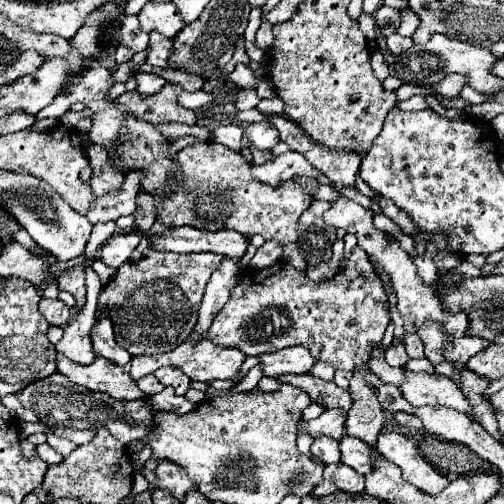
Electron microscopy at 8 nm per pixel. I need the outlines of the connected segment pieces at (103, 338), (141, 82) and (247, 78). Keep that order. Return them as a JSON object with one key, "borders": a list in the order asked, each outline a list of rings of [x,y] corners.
{"borders":[[[[104,316],[92,332],[92,342],[94,342],[94,352],[110,362],[116,362],[118,366],[124,366],[132,360],[132,356],[120,348],[114,340],[114,332],[112,332],[112,322],[108,320],[108,316]]],[[[136,74],[134,78],[138,84],[136,92],[140,92],[140,94],[156,94],[166,84],[166,80],[156,74]]],[[[238,64],[236,68],[234,68],[234,72],[232,74],[228,74],[226,76],[226,80],[230,82],[230,84],[236,84],[238,88],[256,88],[256,76],[252,74],[252,70],[248,68],[248,66],[244,66],[244,64]]]]}

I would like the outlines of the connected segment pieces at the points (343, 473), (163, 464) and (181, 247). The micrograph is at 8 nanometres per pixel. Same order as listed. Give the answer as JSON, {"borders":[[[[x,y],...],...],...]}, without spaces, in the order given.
{"borders":[[[[340,464],[340,468],[334,474],[334,484],[338,488],[338,492],[346,492],[346,494],[356,494],[364,490],[364,476],[356,470],[352,470],[346,464]]],[[[160,460],[158,468],[156,468],[156,486],[158,488],[166,488],[168,492],[172,492],[178,500],[184,498],[184,494],[194,488],[194,482],[188,478],[186,470],[170,460]]],[[[192,226],[172,228],[170,232],[156,234],[152,236],[152,244],[158,250],[172,250],[178,254],[218,252],[234,262],[238,262],[248,248],[246,238],[236,230],[208,232],[208,230],[198,230]]]]}

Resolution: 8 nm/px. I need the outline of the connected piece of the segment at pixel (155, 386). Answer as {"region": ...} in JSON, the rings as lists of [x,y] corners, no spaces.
{"region":[[[152,374],[146,376],[146,378],[140,378],[136,384],[138,384],[138,388],[140,388],[146,396],[150,396],[150,394],[158,394],[158,392],[164,390],[164,386],[162,386],[162,384],[156,380],[156,376],[152,376]]]}

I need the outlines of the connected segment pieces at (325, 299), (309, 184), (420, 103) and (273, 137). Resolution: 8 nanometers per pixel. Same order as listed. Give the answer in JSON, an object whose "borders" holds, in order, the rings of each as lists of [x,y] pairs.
{"borders":[[[[356,246],[350,254],[344,254],[338,272],[322,282],[310,280],[306,272],[296,270],[286,260],[280,260],[262,270],[244,272],[238,284],[232,288],[230,300],[216,314],[208,330],[208,338],[212,338],[212,342],[216,342],[216,346],[222,348],[238,348],[246,356],[258,356],[264,352],[276,352],[288,346],[302,344],[318,360],[330,362],[334,368],[354,370],[356,366],[364,366],[370,360],[372,350],[382,342],[388,322],[388,298],[384,294],[382,282],[368,260],[368,254],[360,246]]],[[[294,176],[292,180],[294,180],[294,182],[298,182],[298,184],[304,188],[304,192],[306,192],[306,194],[308,194],[308,198],[310,198],[310,202],[314,202],[314,200],[316,200],[316,190],[318,190],[318,186],[320,186],[320,182],[318,182],[316,178]]],[[[412,96],[412,98],[404,100],[404,102],[398,102],[398,108],[402,108],[402,110],[426,110],[430,106],[428,106],[424,96]]],[[[260,122],[260,124],[244,124],[244,130],[248,134],[248,140],[258,148],[258,150],[272,150],[280,142],[280,134],[272,124]]]]}

